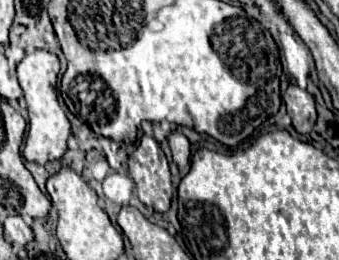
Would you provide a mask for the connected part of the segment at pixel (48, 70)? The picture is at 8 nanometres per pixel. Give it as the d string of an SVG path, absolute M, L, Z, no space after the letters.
M27 50L25 58L17 64L17 78L23 88L23 98L29 114L29 132L25 138L23 156L35 164L47 164L59 160L67 150L67 138L71 124L58 102L58 88L55 88L59 74L59 58L47 50Z

